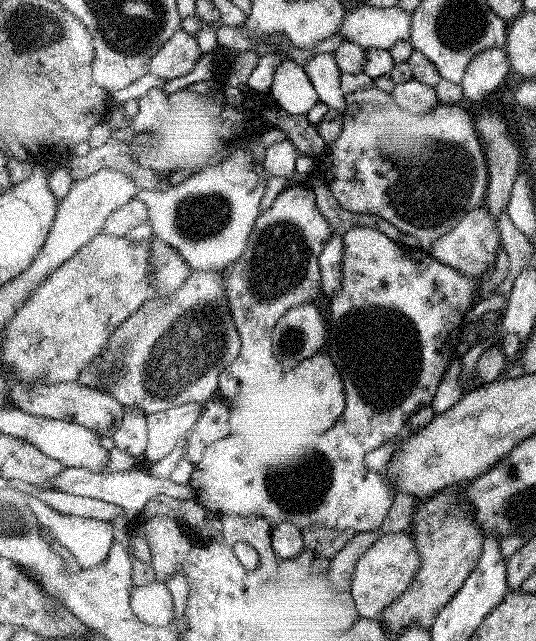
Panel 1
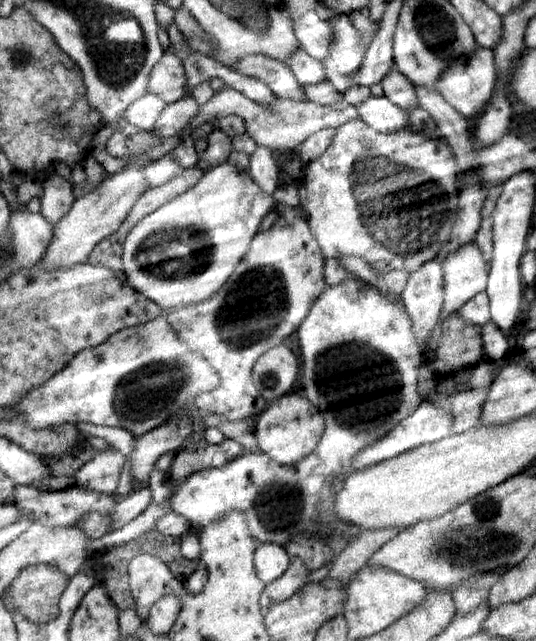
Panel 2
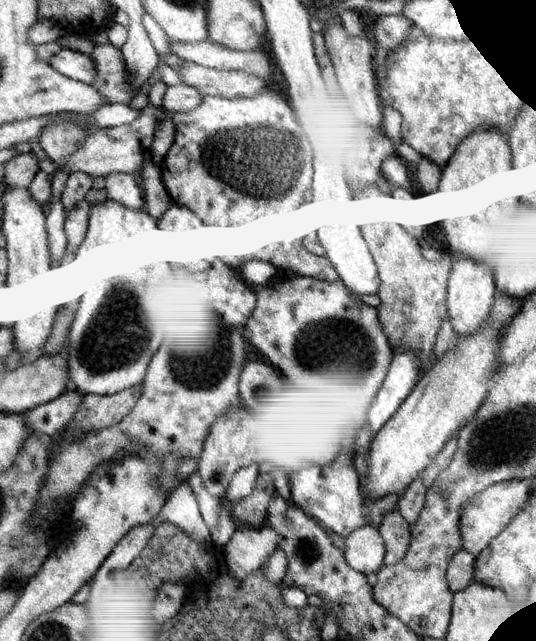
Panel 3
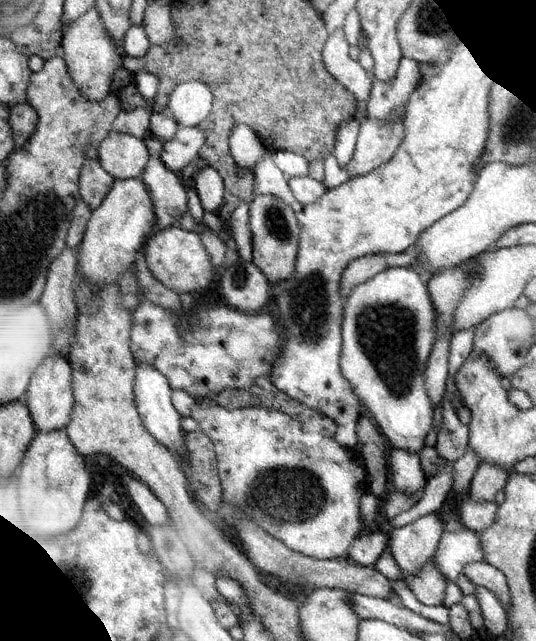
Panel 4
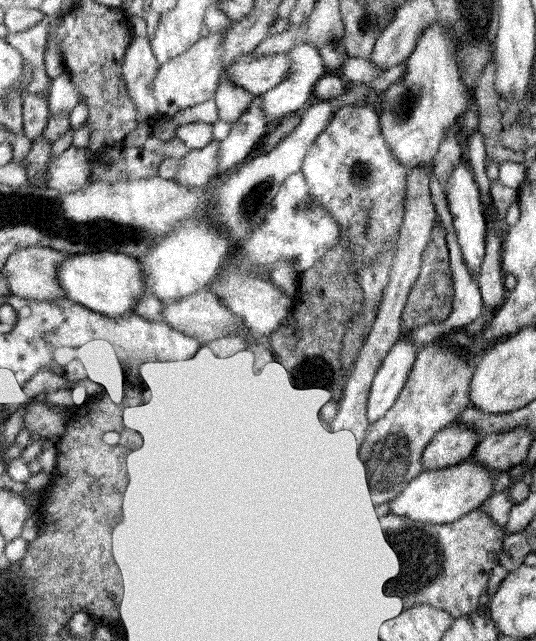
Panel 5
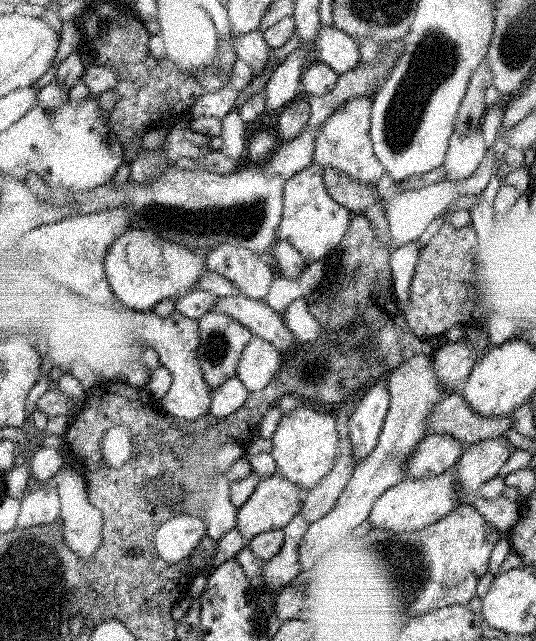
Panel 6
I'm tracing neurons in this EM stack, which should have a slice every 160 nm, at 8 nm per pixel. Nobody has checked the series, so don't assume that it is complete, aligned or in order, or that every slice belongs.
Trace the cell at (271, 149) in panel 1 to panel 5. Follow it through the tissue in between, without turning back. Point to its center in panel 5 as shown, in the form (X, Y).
(290, 96)

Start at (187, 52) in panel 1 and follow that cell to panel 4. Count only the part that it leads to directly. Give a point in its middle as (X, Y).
(487, 480)

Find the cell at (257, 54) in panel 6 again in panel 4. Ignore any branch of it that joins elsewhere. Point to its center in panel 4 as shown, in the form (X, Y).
(411, 545)

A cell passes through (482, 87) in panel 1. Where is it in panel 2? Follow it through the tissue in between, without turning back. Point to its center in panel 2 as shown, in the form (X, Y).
(469, 86)

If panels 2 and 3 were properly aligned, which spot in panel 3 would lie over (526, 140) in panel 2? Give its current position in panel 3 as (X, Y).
(330, 34)

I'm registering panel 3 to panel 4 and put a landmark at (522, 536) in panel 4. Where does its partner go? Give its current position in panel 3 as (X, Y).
(13, 89)

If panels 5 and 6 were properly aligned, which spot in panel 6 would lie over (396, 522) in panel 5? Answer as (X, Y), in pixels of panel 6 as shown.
(400, 517)

